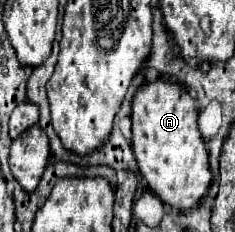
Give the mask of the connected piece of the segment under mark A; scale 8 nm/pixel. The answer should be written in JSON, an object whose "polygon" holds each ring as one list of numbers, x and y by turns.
{"polygon":[[156,80,144,84,132,102,132,150,146,180,164,204,174,210,190,210,208,194,212,172,208,166,208,150,198,130,196,100,184,90,182,84]]}

